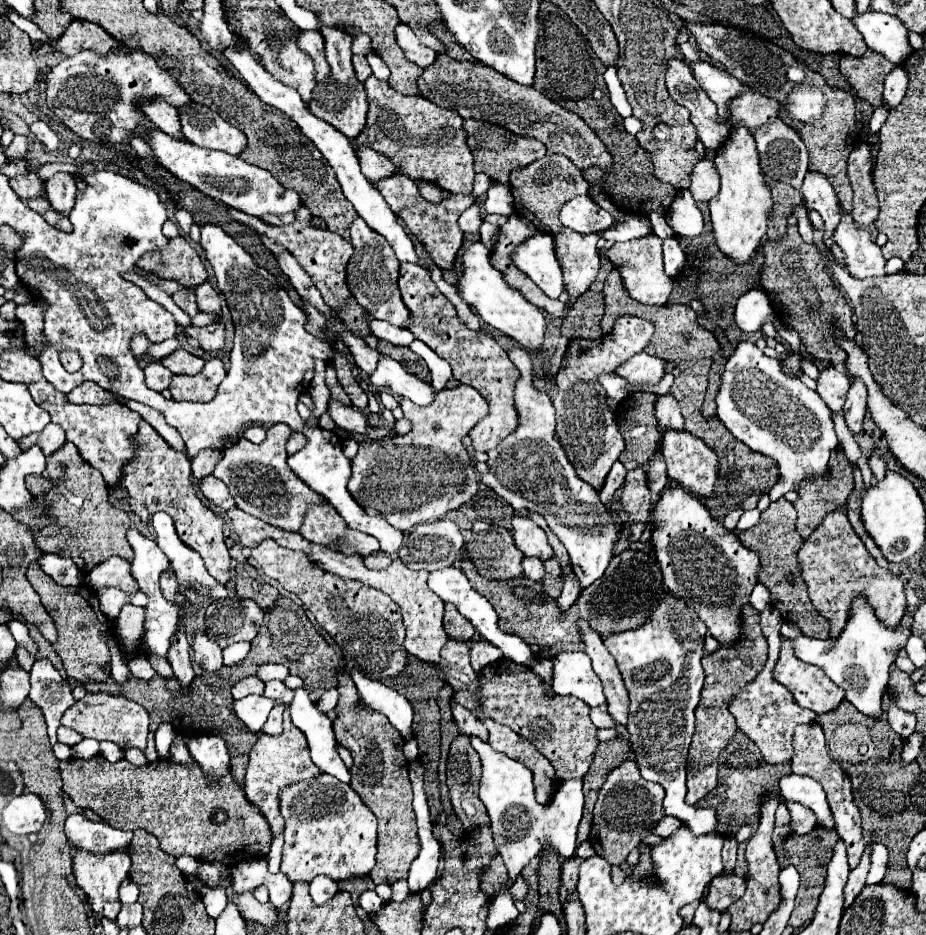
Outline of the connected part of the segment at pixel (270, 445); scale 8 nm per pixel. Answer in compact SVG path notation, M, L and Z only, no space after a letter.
M274 424L268 428L266 440L262 444L252 444L250 440L240 438L234 446L224 450L222 460L216 464L214 476L228 484L230 494L234 496L240 510L272 524L288 532L300 532L304 522L304 512L310 506L322 504L330 506L324 496L316 496L316 492L308 490L308 486L288 468L286 464L286 440L294 432L286 424Z

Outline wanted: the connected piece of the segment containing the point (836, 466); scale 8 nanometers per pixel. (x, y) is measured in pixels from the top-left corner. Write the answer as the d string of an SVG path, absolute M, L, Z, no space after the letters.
M842 450L832 452L832 474L828 480L816 484L804 484L798 488L800 496L794 502L798 510L796 530L802 538L808 538L812 530L822 522L822 518L832 512L838 504L844 504L854 488L852 466Z

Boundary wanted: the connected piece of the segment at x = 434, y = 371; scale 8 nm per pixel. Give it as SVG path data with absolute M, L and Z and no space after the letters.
M414 340L414 342L410 344L410 348L412 348L418 356L422 356L424 362L428 364L430 374L432 374L432 386L434 386L436 390L438 390L438 388L444 388L446 382L452 378L452 368L450 368L450 364L448 364L444 358L440 358L436 352L432 352L432 348L428 348L422 340Z

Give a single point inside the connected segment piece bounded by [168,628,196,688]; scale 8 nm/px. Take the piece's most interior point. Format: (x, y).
(179, 656)

